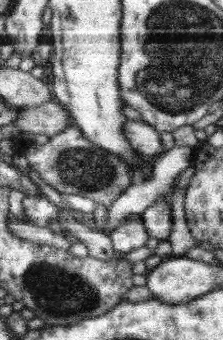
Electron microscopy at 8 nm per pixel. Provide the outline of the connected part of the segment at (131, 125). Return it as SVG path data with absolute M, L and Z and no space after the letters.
M128 120L124 124L124 135L128 143L143 155L160 156L164 152L160 133L144 121Z

